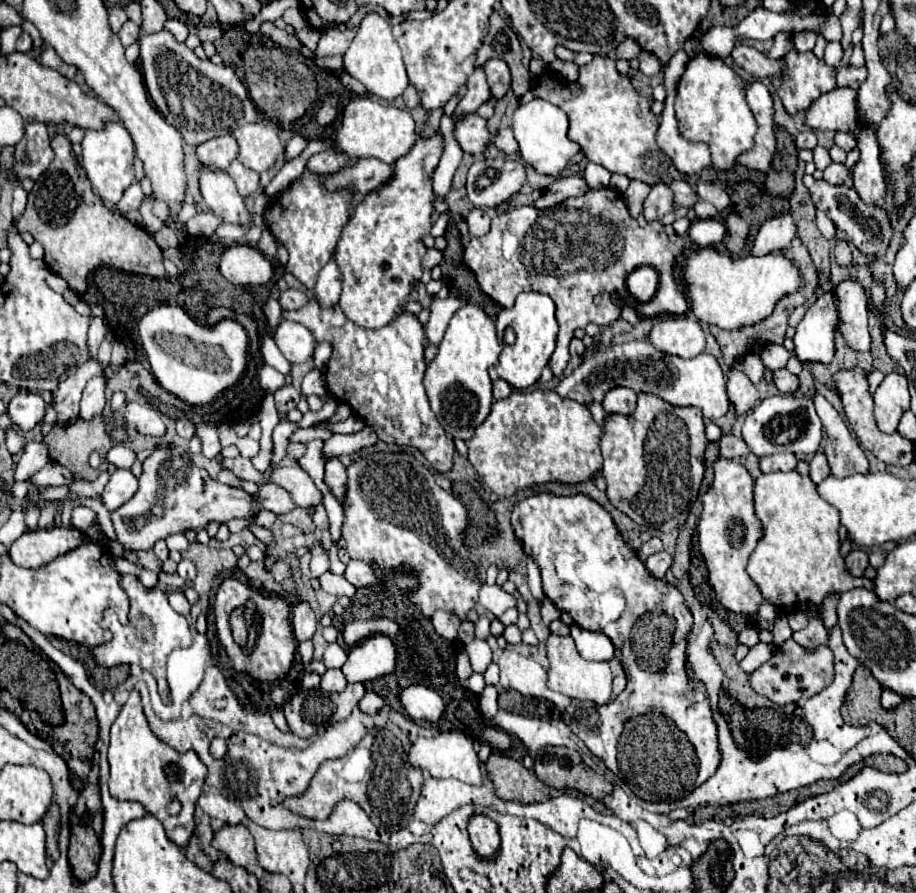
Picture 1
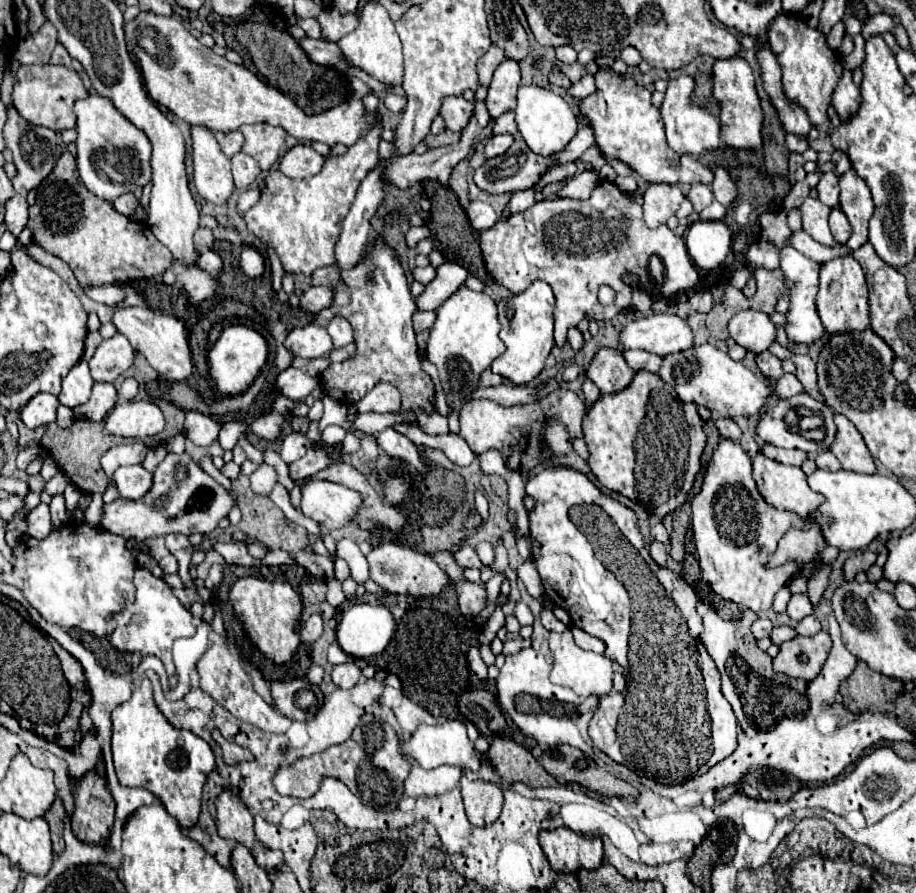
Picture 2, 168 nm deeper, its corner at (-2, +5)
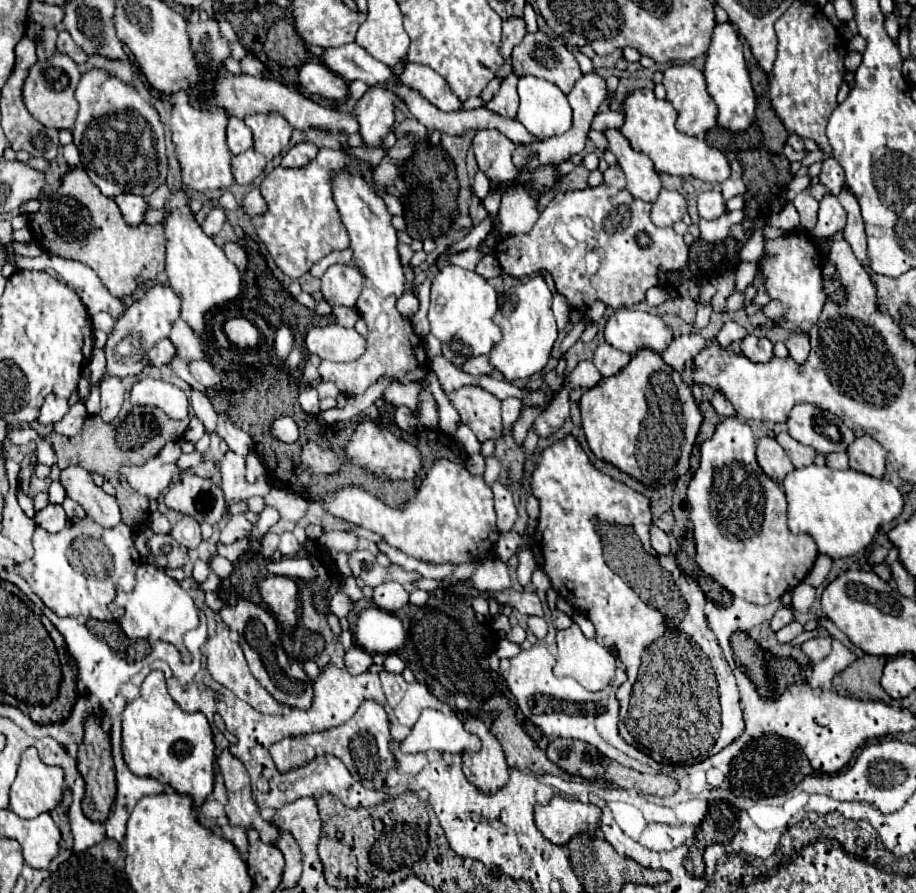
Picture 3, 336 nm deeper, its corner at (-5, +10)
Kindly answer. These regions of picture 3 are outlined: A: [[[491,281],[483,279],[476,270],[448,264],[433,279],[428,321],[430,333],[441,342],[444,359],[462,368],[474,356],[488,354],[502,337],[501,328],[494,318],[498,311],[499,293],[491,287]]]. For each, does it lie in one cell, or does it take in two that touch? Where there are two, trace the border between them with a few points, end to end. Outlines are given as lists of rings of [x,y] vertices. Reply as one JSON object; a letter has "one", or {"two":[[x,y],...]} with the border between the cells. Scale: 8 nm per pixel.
{"A":"one"}

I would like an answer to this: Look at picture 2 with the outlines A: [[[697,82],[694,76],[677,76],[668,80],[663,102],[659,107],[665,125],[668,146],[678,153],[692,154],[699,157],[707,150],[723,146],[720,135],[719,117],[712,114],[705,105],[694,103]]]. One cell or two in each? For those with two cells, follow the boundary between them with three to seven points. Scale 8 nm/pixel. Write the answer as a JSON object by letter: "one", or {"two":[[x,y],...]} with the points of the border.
{"A":"one"}

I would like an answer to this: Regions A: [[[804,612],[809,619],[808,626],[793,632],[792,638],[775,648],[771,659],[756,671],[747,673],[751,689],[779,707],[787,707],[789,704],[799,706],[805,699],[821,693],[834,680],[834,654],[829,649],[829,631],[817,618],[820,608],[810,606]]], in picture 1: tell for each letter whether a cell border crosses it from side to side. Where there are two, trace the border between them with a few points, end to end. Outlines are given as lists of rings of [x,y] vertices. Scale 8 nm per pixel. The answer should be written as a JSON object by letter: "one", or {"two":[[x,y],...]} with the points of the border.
{"A":{"two":[[791,639],[810,650],[820,646],[828,646]]}}

